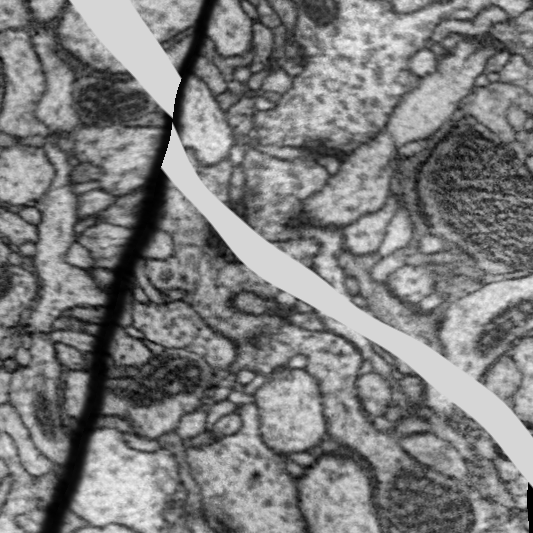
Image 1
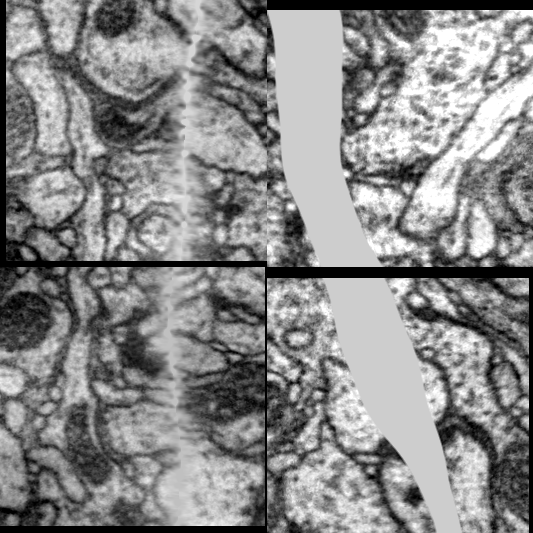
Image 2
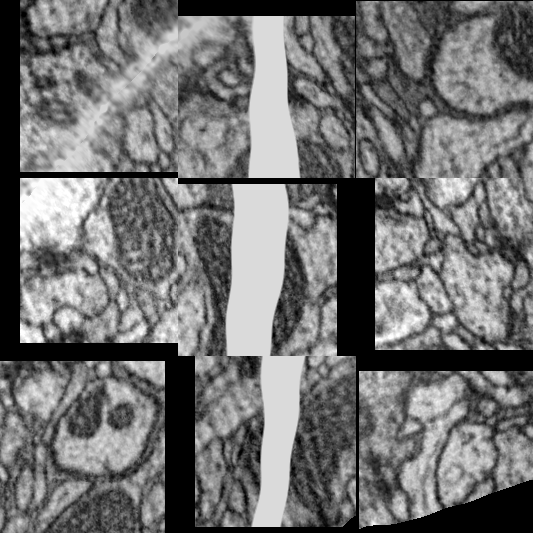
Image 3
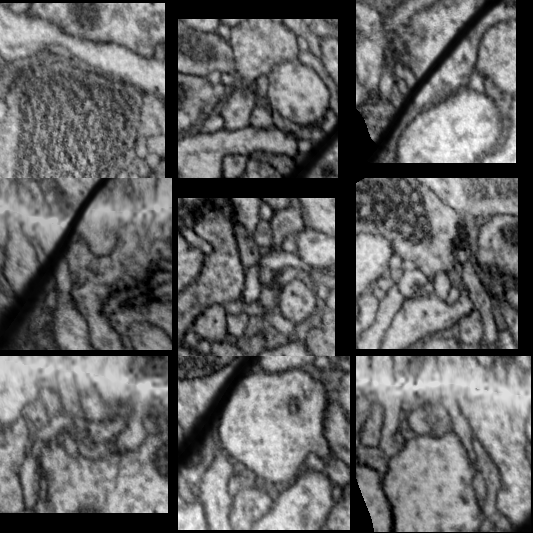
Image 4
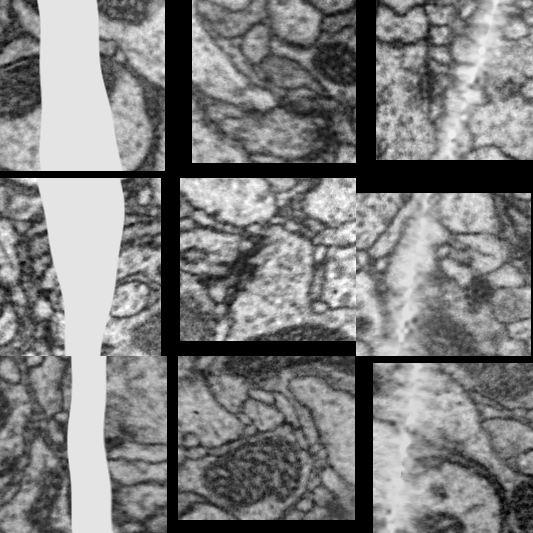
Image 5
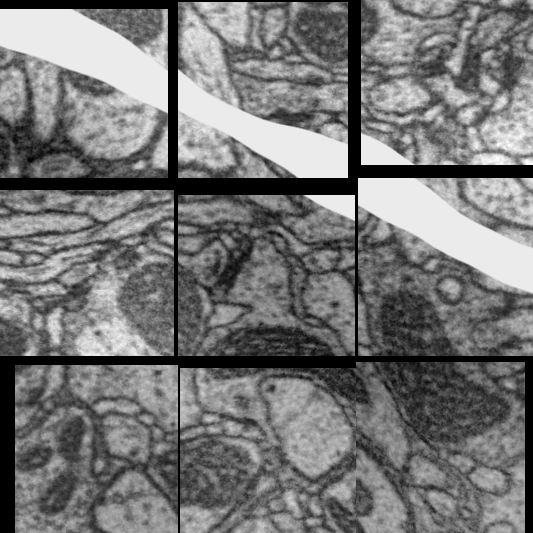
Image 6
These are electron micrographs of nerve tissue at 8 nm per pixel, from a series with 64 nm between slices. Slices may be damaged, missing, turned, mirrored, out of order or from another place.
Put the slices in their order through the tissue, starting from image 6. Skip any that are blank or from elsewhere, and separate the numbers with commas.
6, 3, 5, 2, 1, 4

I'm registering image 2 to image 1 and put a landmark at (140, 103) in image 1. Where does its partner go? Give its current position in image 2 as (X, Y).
(152, 124)

